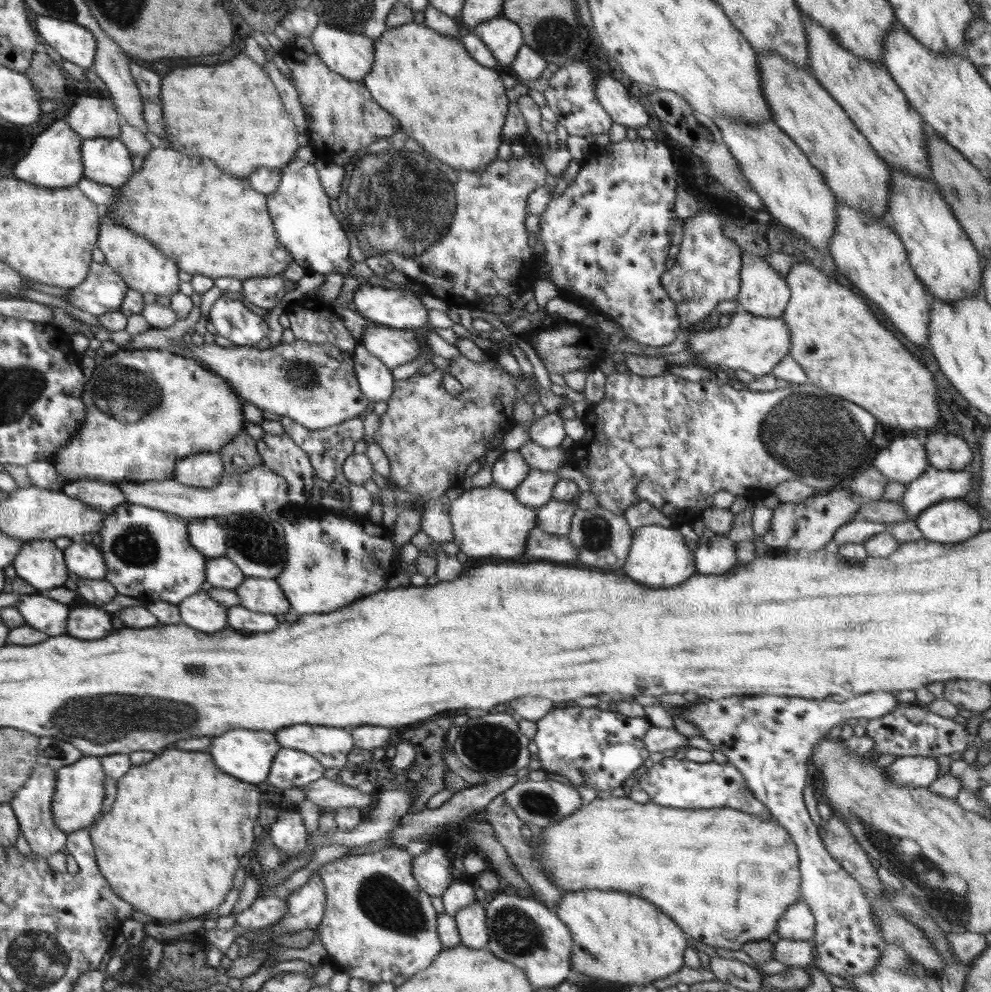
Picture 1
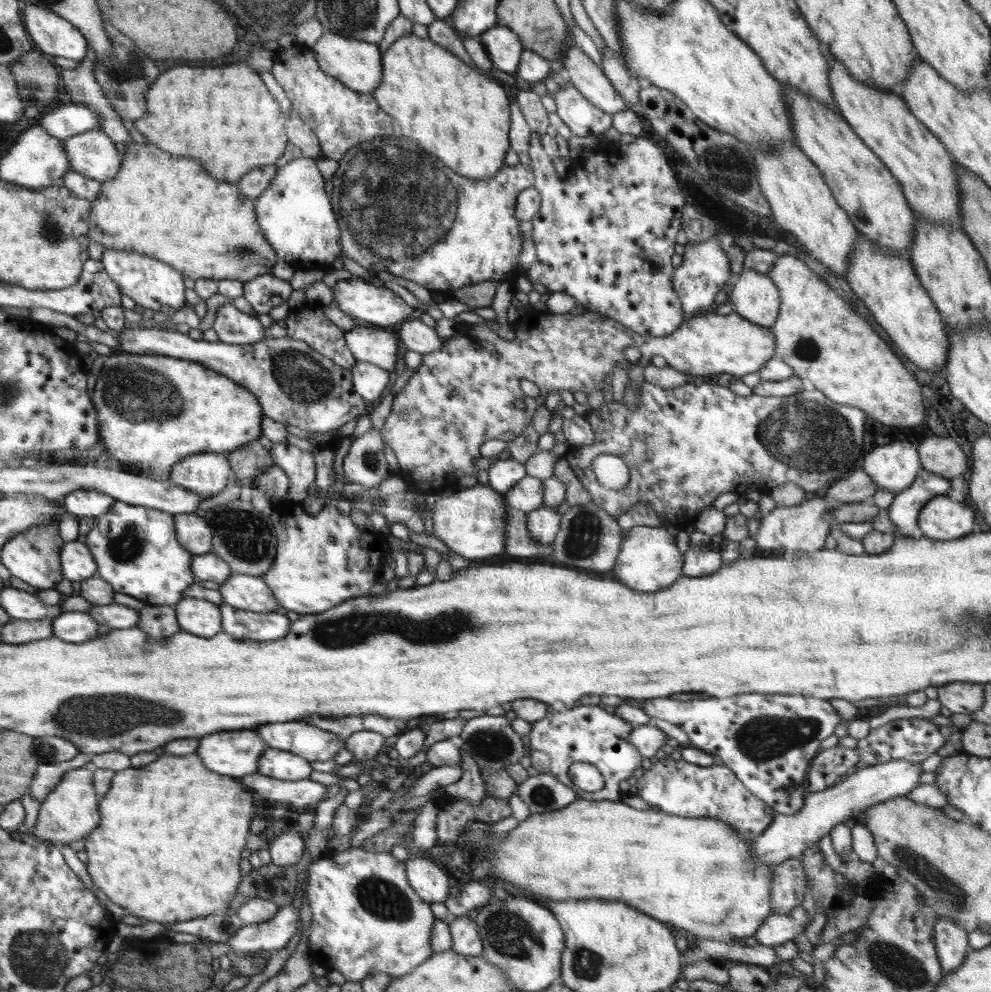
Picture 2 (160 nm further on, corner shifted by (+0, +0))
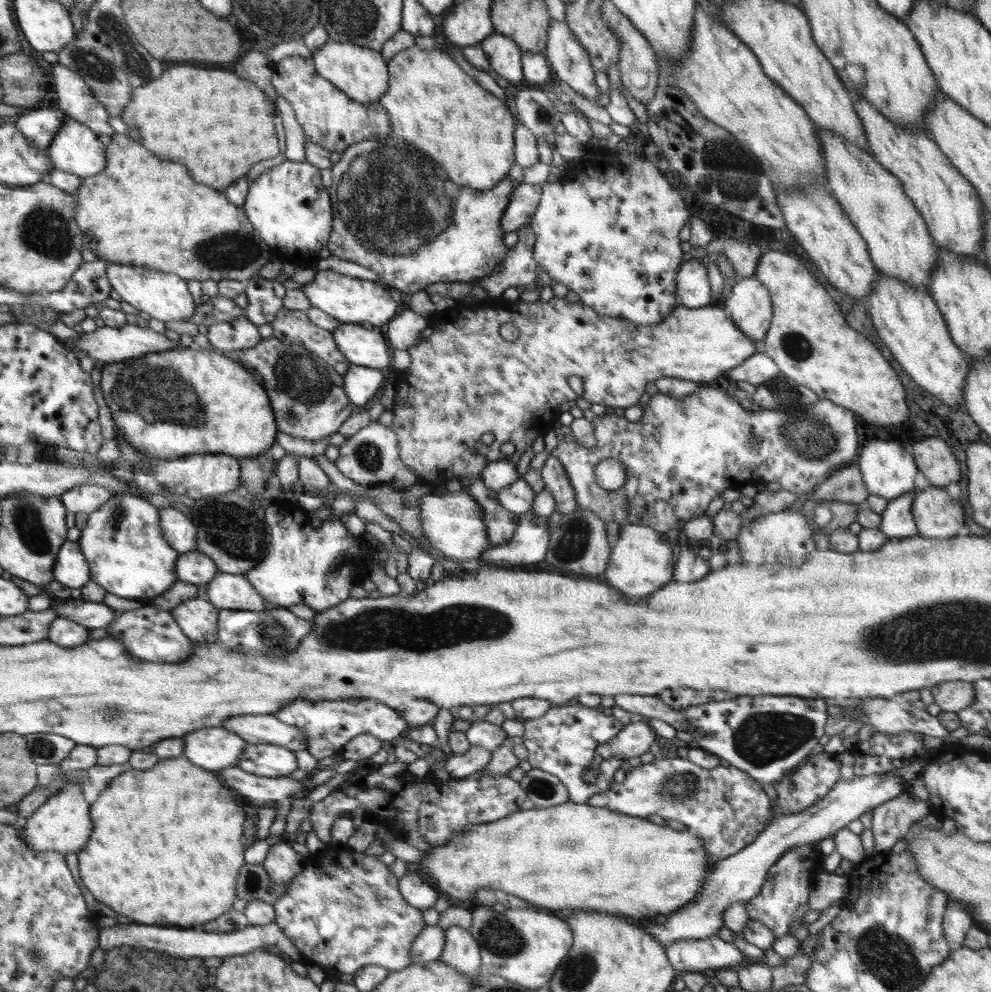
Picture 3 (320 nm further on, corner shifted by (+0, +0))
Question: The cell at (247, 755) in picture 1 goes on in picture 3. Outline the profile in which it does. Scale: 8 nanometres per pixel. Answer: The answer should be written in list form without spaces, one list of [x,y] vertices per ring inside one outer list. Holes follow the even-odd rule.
[[[202,728],[200,732],[190,732],[184,739],[183,756],[192,764],[200,765],[209,771],[226,770],[228,767],[238,766],[248,743],[238,733],[228,732],[224,728]]]

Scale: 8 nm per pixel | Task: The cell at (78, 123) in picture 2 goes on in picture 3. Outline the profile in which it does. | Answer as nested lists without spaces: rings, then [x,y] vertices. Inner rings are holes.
[[[40,108],[12,121],[16,128],[23,132],[24,137],[28,138],[28,141],[32,142],[37,148],[47,149],[64,121],[68,119],[72,118],[69,118],[62,109]]]

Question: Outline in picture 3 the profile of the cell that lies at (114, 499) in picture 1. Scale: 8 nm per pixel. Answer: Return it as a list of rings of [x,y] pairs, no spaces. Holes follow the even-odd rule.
[[[91,484],[74,487],[64,495],[59,496],[67,512],[86,512],[88,515],[91,512],[98,511],[112,498],[113,496],[108,489]]]

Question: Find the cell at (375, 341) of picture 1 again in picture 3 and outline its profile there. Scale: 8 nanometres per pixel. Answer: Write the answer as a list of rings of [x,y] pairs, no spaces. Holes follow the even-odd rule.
[[[340,323],[331,332],[338,351],[350,363],[376,369],[391,366],[393,360],[383,332],[378,333],[372,327],[354,323]]]

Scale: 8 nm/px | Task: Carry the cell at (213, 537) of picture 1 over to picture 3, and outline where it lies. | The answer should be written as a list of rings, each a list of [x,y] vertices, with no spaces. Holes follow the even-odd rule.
[[[164,508],[164,536],[180,548],[180,554],[198,548],[198,527],[188,514],[174,509]]]

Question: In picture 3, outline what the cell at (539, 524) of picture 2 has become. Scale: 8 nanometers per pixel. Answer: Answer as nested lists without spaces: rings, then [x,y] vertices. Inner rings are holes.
[[[531,511],[523,512],[518,516],[511,539],[501,545],[490,545],[480,560],[504,569],[545,560],[550,538],[548,526],[548,517],[538,516]]]

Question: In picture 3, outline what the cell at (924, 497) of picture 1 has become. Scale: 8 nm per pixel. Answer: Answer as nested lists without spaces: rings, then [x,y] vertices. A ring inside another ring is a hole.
[[[913,489],[898,498],[890,499],[881,514],[879,529],[888,539],[906,539],[918,535],[917,526],[911,511],[915,497]]]

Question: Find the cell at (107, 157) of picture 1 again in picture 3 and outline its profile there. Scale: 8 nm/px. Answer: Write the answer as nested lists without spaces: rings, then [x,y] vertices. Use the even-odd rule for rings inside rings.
[[[74,119],[64,121],[47,151],[51,168],[80,177],[102,174],[108,166],[106,146],[99,142],[98,134]]]

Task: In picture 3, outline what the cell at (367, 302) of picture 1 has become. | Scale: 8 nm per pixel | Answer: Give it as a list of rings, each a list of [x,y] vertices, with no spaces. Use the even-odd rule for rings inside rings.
[[[315,270],[314,278],[301,286],[312,307],[319,308],[342,323],[382,327],[396,316],[398,304],[390,298],[386,286],[377,281],[362,280],[332,270]]]

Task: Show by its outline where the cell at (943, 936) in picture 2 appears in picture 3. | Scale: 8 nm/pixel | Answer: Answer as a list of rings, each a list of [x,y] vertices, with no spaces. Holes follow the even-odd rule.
[[[956,902],[947,905],[942,926],[944,940],[951,951],[963,947],[965,934],[972,924],[974,924],[973,918],[967,908]]]

